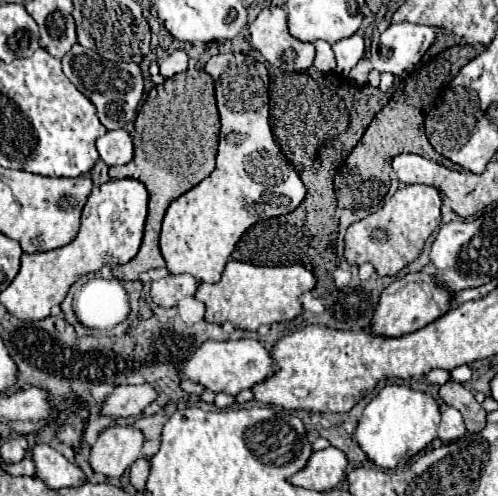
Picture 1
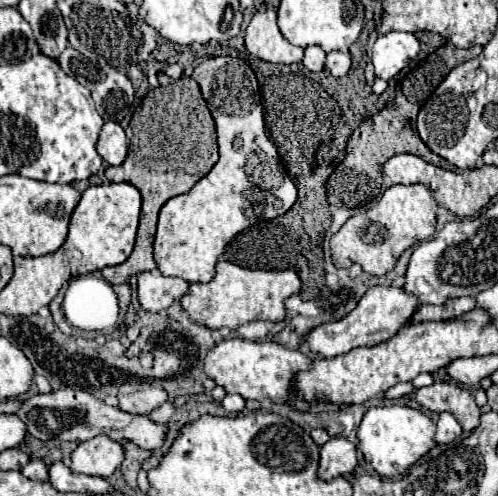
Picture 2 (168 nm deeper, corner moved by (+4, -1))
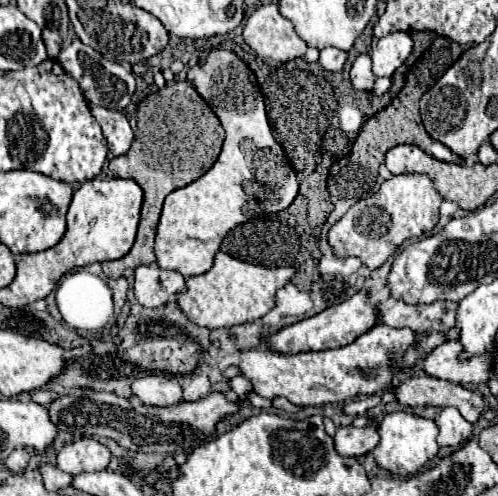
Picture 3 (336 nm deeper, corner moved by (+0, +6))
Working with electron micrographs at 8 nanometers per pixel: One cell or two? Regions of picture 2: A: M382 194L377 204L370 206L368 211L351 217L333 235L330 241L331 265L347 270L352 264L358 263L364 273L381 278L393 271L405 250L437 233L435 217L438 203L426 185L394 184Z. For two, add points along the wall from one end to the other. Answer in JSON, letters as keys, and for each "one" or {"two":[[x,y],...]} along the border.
{"A":"one"}

